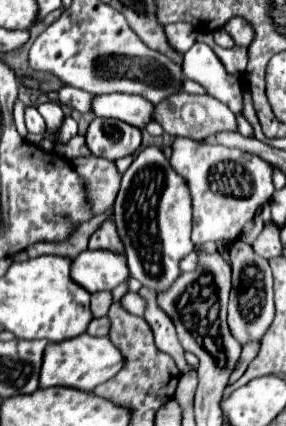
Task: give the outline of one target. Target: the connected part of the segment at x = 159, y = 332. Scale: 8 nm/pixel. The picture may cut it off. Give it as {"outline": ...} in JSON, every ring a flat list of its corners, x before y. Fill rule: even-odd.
{"outline":[[145,288,141,290,141,294,143,294,145,300,147,300,145,320,147,320,149,326,153,328,157,348,163,350,163,352,167,352,167,354,171,354,173,360,175,360,175,364,177,364,177,368,179,368,181,372,189,372,193,366,187,364,187,360,185,360,185,350,183,350,183,346,179,344,179,340,177,340,177,332,175,332,175,326,173,326,171,318,157,306,157,302,155,302,155,296,157,296,157,294,153,294,153,292,145,290]]}

